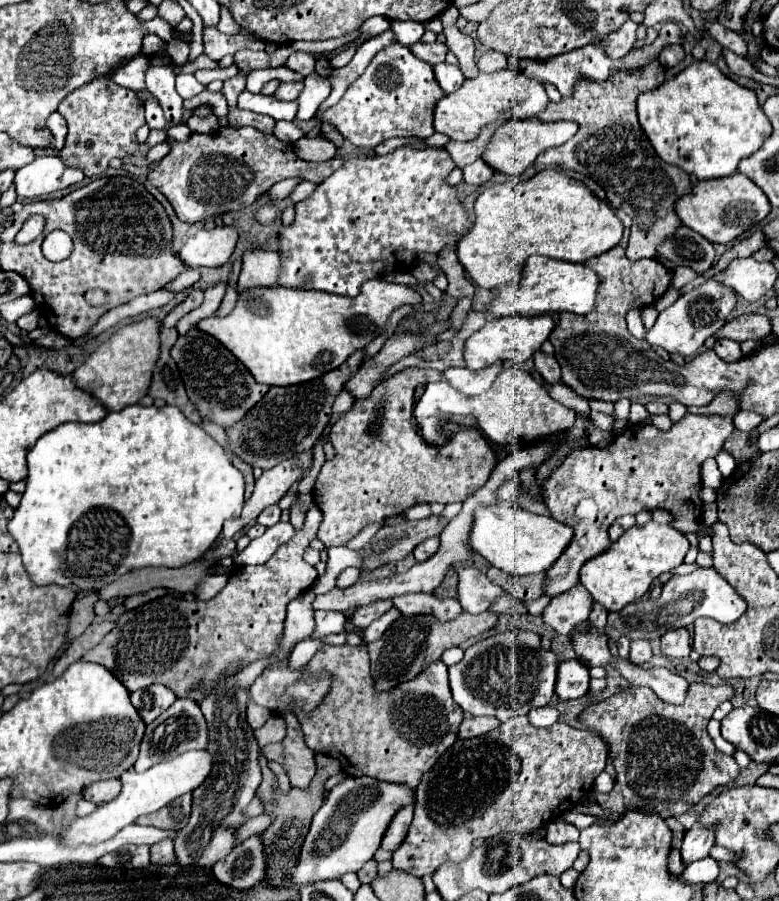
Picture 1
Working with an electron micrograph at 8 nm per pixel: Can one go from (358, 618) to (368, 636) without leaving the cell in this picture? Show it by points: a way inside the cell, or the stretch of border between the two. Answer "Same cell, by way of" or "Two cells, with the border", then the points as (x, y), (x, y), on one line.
Two cells, with the border (360, 632), (365, 631), (365, 628), (371, 622), (374, 622), (394, 607)

